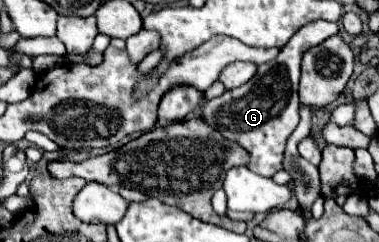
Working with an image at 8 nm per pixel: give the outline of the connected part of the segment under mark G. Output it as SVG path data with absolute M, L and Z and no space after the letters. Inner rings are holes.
M313 21L301 27L289 43L281 49L275 61L269 61L259 67L257 75L245 83L243 87L235 87L225 91L221 97L207 101L201 109L201 119L217 129L227 139L241 143L251 155L249 169L263 177L273 177L281 169L283 151L289 135L295 131L299 123L299 97L297 83L301 73L301 57L307 49L323 43L325 39L339 33L339 25L333 21Z

